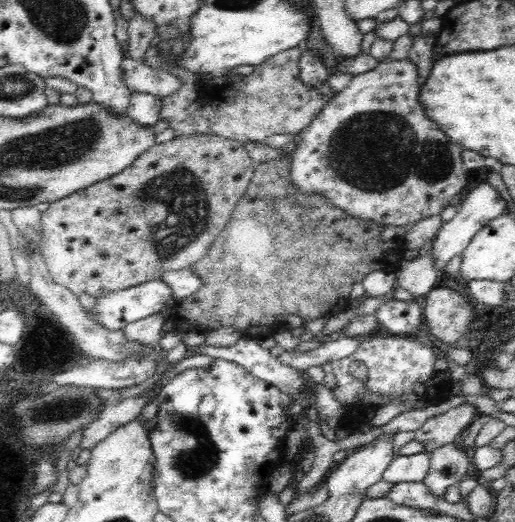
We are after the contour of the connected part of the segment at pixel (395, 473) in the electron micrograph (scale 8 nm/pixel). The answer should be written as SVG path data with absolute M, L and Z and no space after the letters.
M425 451L410 456L398 455L390 461L383 472L383 480L398 484L398 482L424 482L424 477L430 470L432 452Z

